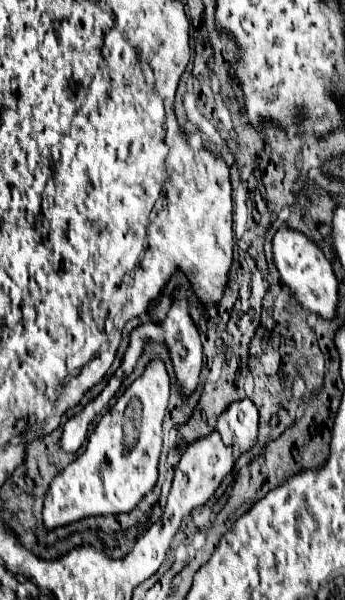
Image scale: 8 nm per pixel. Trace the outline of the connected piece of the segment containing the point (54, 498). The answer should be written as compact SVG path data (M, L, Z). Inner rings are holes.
M157 357L145 367L143 375L125 389L125 393L117 399L117 403L111 407L111 411L101 417L97 429L89 437L89 445L87 445L85 453L81 455L83 459L77 459L77 467L75 467L77 471L75 471L73 481L69 481L69 485L67 485L67 481L63 481L61 485L59 485L59 481L53 483L55 487L49 491L49 495L45 499L45 509L43 509L43 525L47 529L69 525L73 521L79 521L79 519L91 517L91 515L129 513L155 487L157 465L159 465L159 455L161 455L161 447L163 447L163 419L165 419L167 407L169 407L169 393L171 393L171 377L167 373L165 361ZM131 397L139 397L143 401L143 415L141 415L139 439L137 439L135 447L127 449L125 433L123 433L123 419L125 419L123 413L125 413L125 407ZM95 433L109 433L109 435L113 435L113 439L101 443L99 445L101 449L97 451Z

